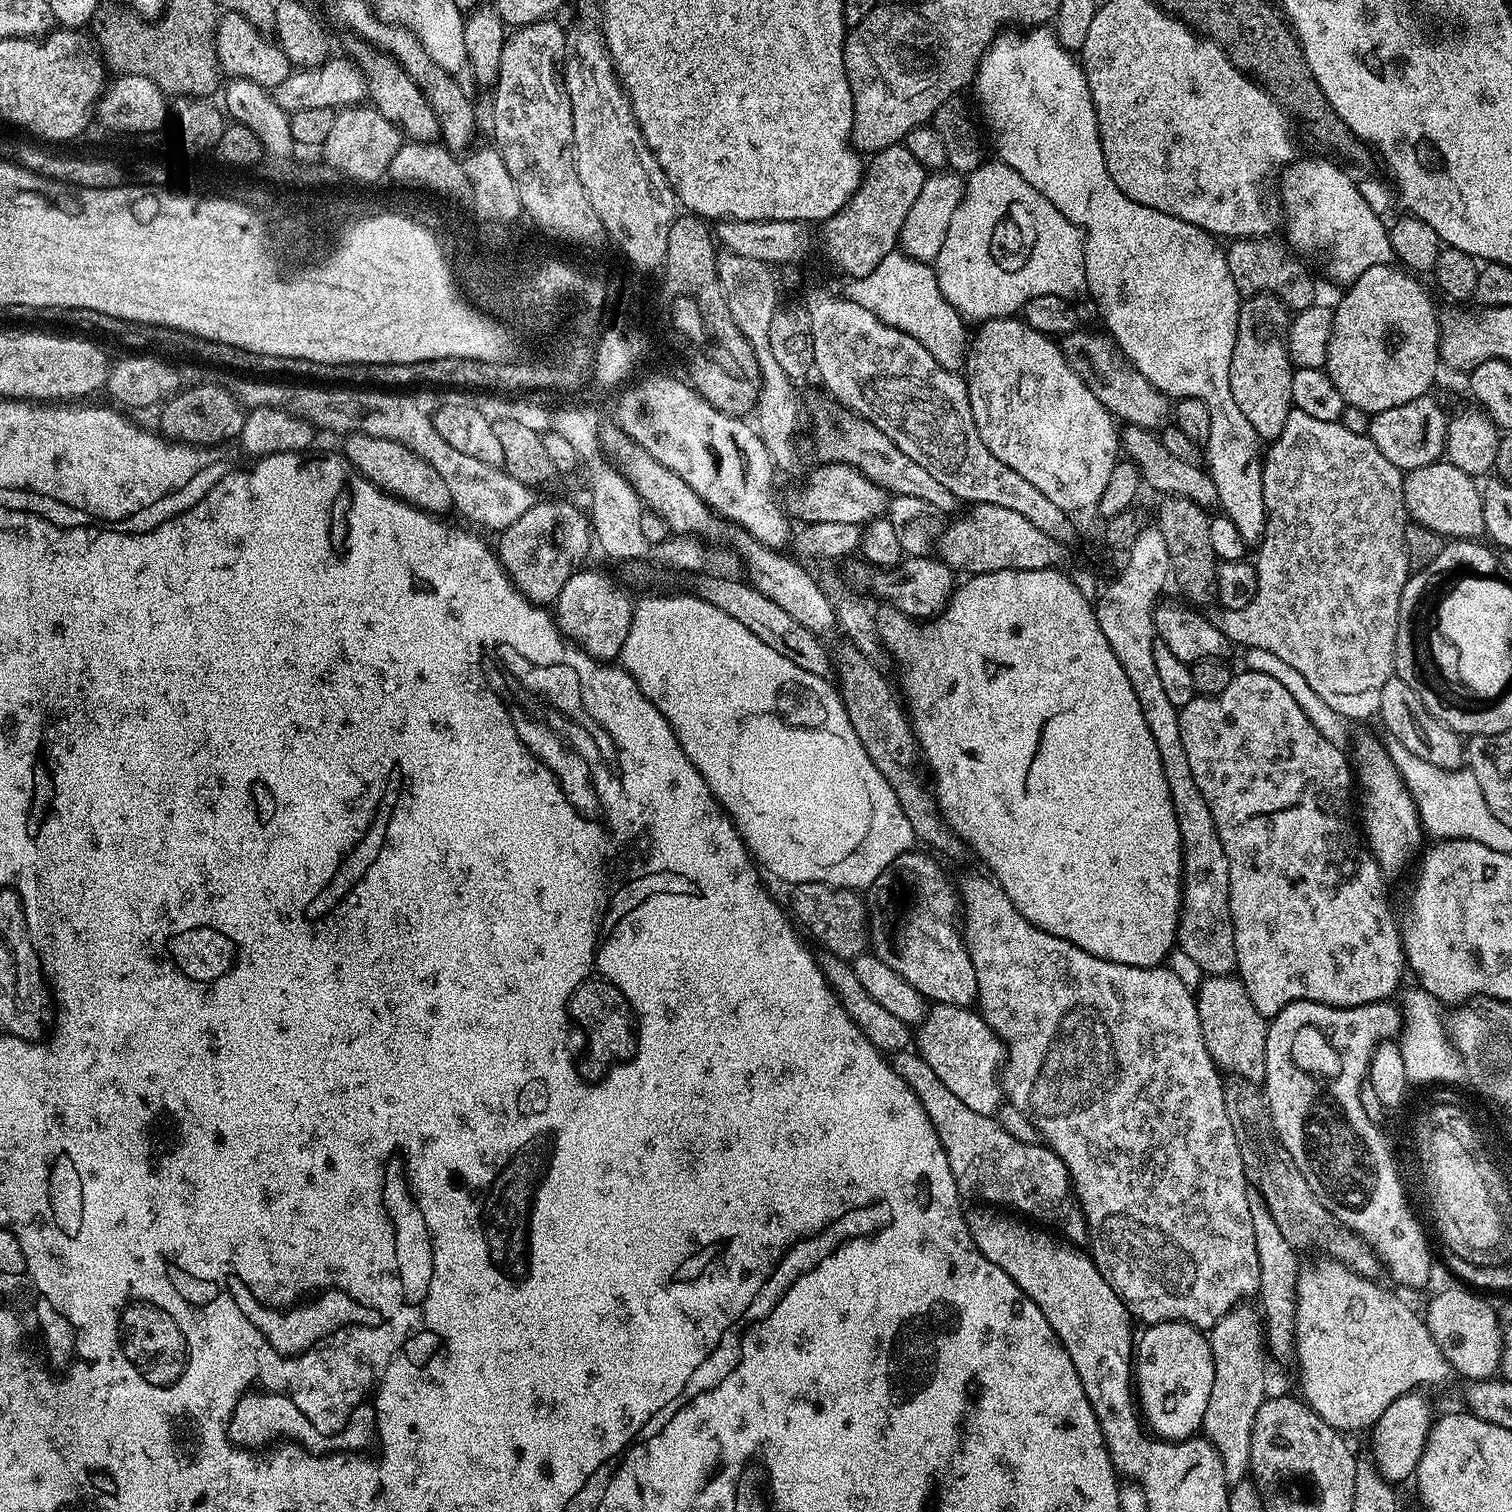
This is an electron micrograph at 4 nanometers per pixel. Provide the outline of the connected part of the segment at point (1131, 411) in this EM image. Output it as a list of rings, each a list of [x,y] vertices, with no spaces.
[[[1077,330],[1059,337],[1058,343],[1066,362],[1090,386],[1094,398],[1098,398],[1098,402],[1102,402],[1102,406],[1106,406],[1106,410],[1111,412],[1117,421],[1151,430],[1163,429],[1167,420],[1169,423],[1169,397],[1164,397],[1160,393],[1163,391],[1157,385],[1152,384],[1135,366],[1129,364],[1107,335],[1099,336],[1096,332]]]

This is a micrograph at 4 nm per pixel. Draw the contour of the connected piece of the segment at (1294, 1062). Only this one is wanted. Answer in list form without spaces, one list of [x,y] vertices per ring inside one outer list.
[[[1309,1000],[1294,1002],[1283,1008],[1276,1016],[1271,1017],[1268,1024],[1266,1070],[1262,1091],[1268,1101],[1268,1113],[1272,1117],[1272,1131],[1280,1139],[1282,1146],[1286,1146],[1290,1158],[1294,1158],[1294,1166],[1298,1166],[1298,1170],[1302,1172],[1302,1178],[1306,1178],[1310,1190],[1314,1190],[1318,1202],[1322,1202],[1322,1206],[1326,1206],[1326,1210],[1330,1210],[1330,1214],[1338,1223],[1343,1224],[1352,1232],[1357,1232],[1372,1247],[1386,1272],[1389,1272],[1398,1283],[1405,1284],[1408,1288],[1420,1288],[1432,1276],[1432,1252],[1428,1249],[1427,1238],[1424,1237],[1425,1229],[1406,1195],[1405,1181],[1403,1179],[1400,1181],[1400,1172],[1396,1169],[1396,1160],[1392,1157],[1391,1150],[1388,1149],[1388,1140],[1380,1133],[1382,1132],[1381,1125],[1370,1122],[1370,1119],[1366,1118],[1359,1097],[1361,1081],[1368,1079],[1368,1067],[1377,1047],[1399,1037],[1401,1027],[1402,1013],[1395,1003],[1388,1000],[1379,1000],[1376,1004],[1354,1006],[1353,1008],[1331,1008],[1329,1004],[1315,1004]]]

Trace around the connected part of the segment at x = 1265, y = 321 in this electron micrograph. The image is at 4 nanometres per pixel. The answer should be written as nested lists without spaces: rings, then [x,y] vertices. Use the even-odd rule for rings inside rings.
[[[1259,292],[1257,296],[1245,299],[1240,305],[1234,354],[1230,358],[1230,390],[1234,393],[1234,402],[1238,402],[1242,414],[1246,414],[1250,426],[1254,426],[1254,430],[1264,442],[1271,442],[1280,437],[1282,426],[1286,426],[1286,418],[1294,407],[1290,390],[1294,365],[1289,357],[1284,337],[1289,323],[1290,316],[1284,305],[1275,296],[1265,292]]]

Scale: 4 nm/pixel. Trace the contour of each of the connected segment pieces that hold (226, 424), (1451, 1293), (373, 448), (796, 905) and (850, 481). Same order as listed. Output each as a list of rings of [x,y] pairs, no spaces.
[[[196,384],[193,388],[186,388],[163,401],[159,409],[159,431],[173,442],[197,446],[217,446],[223,440],[235,441],[246,415],[246,409],[236,399],[235,391],[231,387],[223,388],[220,384]]]
[[[1471,1287],[1444,1288],[1428,1304],[1428,1312],[1423,1313],[1424,1323],[1428,1325],[1434,1342],[1442,1350],[1442,1354],[1452,1366],[1453,1373],[1457,1377],[1465,1376],[1465,1381],[1490,1380],[1499,1373],[1500,1359],[1502,1358],[1502,1346],[1504,1339],[1500,1333],[1500,1317],[1495,1307],[1491,1308],[1480,1295]]]
[[[352,434],[342,449],[342,455],[355,471],[365,476],[370,482],[374,482],[383,492],[389,492],[392,496],[397,496],[400,500],[405,500],[407,504],[412,504],[424,512],[433,514],[448,514],[453,511],[450,489],[446,482],[414,450],[400,444],[397,440],[387,440],[386,438],[376,438],[374,436],[362,436]]]
[[[806,882],[791,889],[792,908],[790,912],[802,925],[803,931],[813,936],[823,951],[838,954],[838,958],[853,961],[869,947],[870,944],[870,908],[864,905],[859,891],[851,888],[833,888],[822,882]]]
[[[839,462],[821,463],[821,468],[792,496],[790,512],[800,522],[842,522],[864,525],[870,520],[883,517],[888,511],[889,493],[880,485],[866,478],[859,468],[851,468]]]

